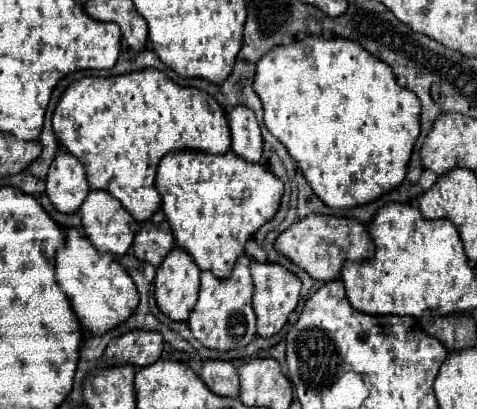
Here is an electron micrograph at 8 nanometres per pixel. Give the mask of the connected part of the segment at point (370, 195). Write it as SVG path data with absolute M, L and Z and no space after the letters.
M305 36L301 40L293 40L289 46L275 46L269 52L265 52L261 56L261 60L257 60L253 88L259 94L261 102L263 102L267 130L279 142L283 142L283 146L289 150L291 158L297 162L299 170L303 172L303 176L309 182L309 186L313 188L313 192L329 208L351 208L351 206L367 204L367 202L379 198L379 196L383 196L391 188L397 188L403 182L403 176L407 172L407 164L409 164L409 158L411 158L411 150L413 150L415 140L419 136L421 104L419 104L419 98L413 92L407 92L407 88L401 88L397 84L393 68L387 62L371 56L363 46L359 46L359 44L355 44L353 40L347 40L347 38L323 38L323 36Z

